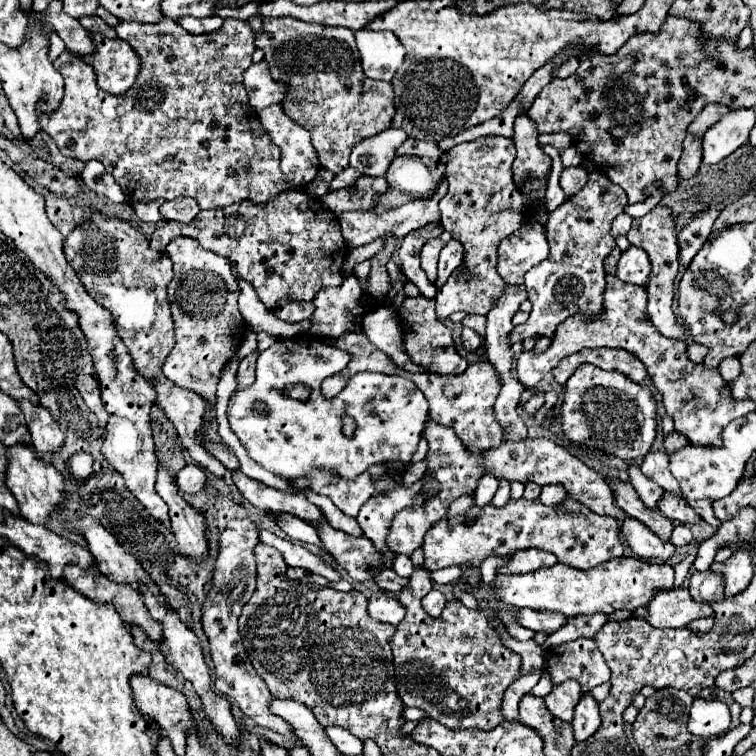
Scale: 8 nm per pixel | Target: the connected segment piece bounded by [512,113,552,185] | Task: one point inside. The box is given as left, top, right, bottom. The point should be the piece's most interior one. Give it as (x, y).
(530, 161)

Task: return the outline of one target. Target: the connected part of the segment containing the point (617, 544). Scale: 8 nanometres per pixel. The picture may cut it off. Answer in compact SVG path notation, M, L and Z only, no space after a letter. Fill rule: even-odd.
M458 497L448 511L448 517L444 521L440 521L440 525L432 527L428 531L428 537L424 537L424 567L428 571L436 571L442 567L452 567L452 565L460 565L466 567L460 581L464 581L466 585L478 589L482 583L482 573L480 573L480 565L486 557L490 555L498 555L498 557L510 557L512 553L520 551L520 549L530 549L530 547L538 547L544 551L550 551L558 557L558 563L574 567L574 569L594 569L598 565L602 565L604 561L622 557L624 553L624 545L622 545L622 537L620 537L620 529L618 529L618 521L612 517L596 517L594 513L588 513L588 509L584 509L578 501L572 501L568 497L568 501L564 503L564 509L552 509L540 503L540 499L520 499L520 501L508 501L508 505L504 509L496 509L492 505L486 505L480 511L480 517L476 519L476 523L466 525L464 523L464 515L466 511L472 507L472 497Z

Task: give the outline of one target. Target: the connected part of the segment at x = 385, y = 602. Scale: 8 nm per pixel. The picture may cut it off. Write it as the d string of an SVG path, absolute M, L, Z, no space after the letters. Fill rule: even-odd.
M384 591L372 593L372 597L368 601L368 613L372 619L390 623L390 625L398 625L404 619L402 605L392 595L388 595Z

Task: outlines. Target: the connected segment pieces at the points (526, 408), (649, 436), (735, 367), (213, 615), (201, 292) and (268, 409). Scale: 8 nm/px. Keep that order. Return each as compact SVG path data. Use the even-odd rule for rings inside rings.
M536 393L536 395L530 397L526 403L522 403L522 411L524 411L526 415L534 417L536 411L538 411L542 405L544 405L544 395L542 395L542 393Z
M580 365L568 379L560 419L570 441L602 449L624 461L642 459L656 437L656 401L652 401L650 389L628 381L622 373L602 371L594 365Z
M738 357L724 359L724 363L718 365L718 373L724 377L726 383L732 383L740 375L740 361L738 361Z
M234 519L226 525L218 539L218 557L216 567L212 575L212 585L206 593L204 605L202 605L202 629L208 635L210 643L210 655L214 661L214 673L216 681L214 687L218 693L228 695L236 701L240 711L254 719L260 727L272 729L276 733L282 733L292 739L292 733L280 717L272 715L268 709L268 701L272 695L268 693L268 687L264 685L264 679L258 677L252 663L248 663L246 649L242 645L242 637L238 633L238 617L242 613L242 605L248 603L248 599L254 593L256 585L256 561L254 561L254 547L258 545L258 527L250 519Z
M176 237L166 247L174 263L174 279L168 285L168 299L176 329L176 345L164 361L164 375L190 391L216 403L216 385L222 367L236 355L236 345L244 335L244 319L238 311L238 285L230 273L230 263L206 251L196 239Z
M312 335L278 339L260 353L256 381L244 389L236 389L228 405L230 429L258 465L282 479L296 479L304 477L312 467L330 469L340 477L356 477L374 463L410 463L428 421L424 393L404 377L362 371L350 377L334 401L326 401L320 393L322 381L344 371L350 359L346 351L320 343ZM288 383L312 387L310 399L300 403L286 397L282 387ZM344 413L358 423L352 439L342 433Z

